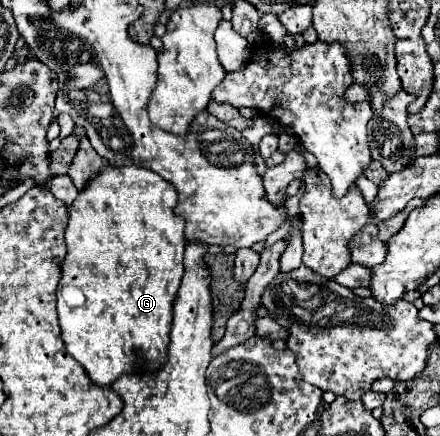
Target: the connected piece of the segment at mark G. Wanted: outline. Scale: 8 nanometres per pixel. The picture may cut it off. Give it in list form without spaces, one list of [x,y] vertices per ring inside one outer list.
[[[128,165],[128,167],[106,167],[102,169],[92,181],[90,185],[76,197],[76,201],[70,205],[68,209],[68,227],[66,227],[66,245],[68,245],[68,253],[66,259],[62,263],[62,279],[56,291],[58,297],[58,317],[60,317],[60,327],[62,327],[62,339],[66,343],[68,353],[72,353],[76,357],[76,361],[84,367],[84,371],[88,373],[90,381],[98,387],[110,387],[122,373],[130,375],[130,373],[150,373],[154,375],[166,361],[168,361],[168,345],[170,345],[170,329],[172,329],[172,305],[176,299],[176,293],[180,289],[182,283],[182,275],[184,275],[184,247],[186,247],[186,239],[184,239],[184,219],[180,219],[174,213],[174,207],[178,203],[178,195],[176,189],[172,187],[172,183],[164,181],[160,175],[156,175],[154,171],[148,171],[144,167],[136,167],[136,165]]]

